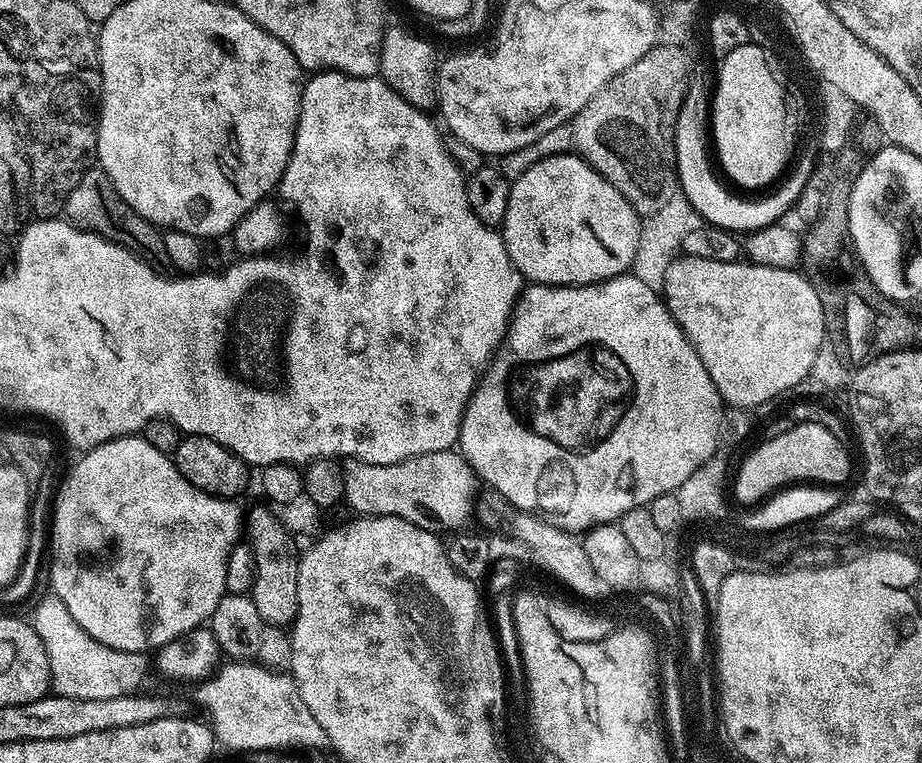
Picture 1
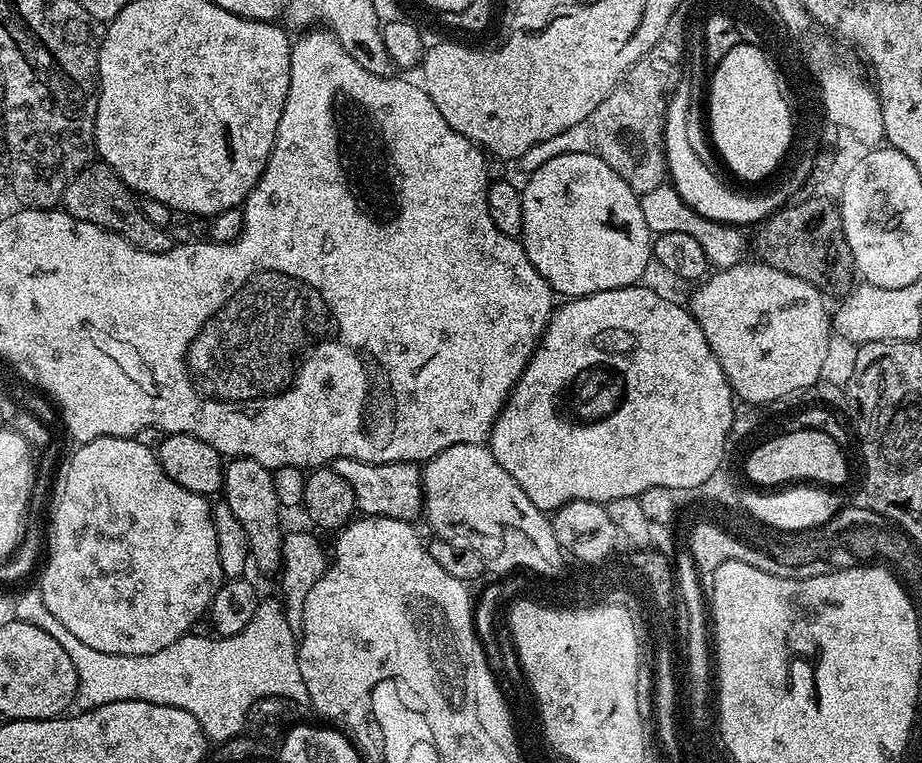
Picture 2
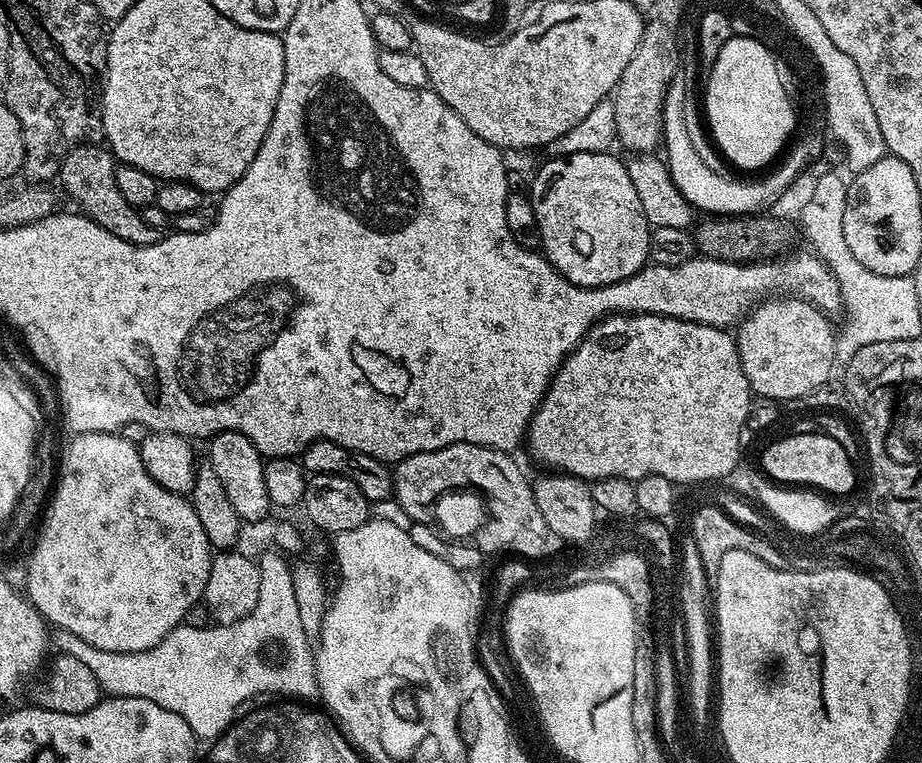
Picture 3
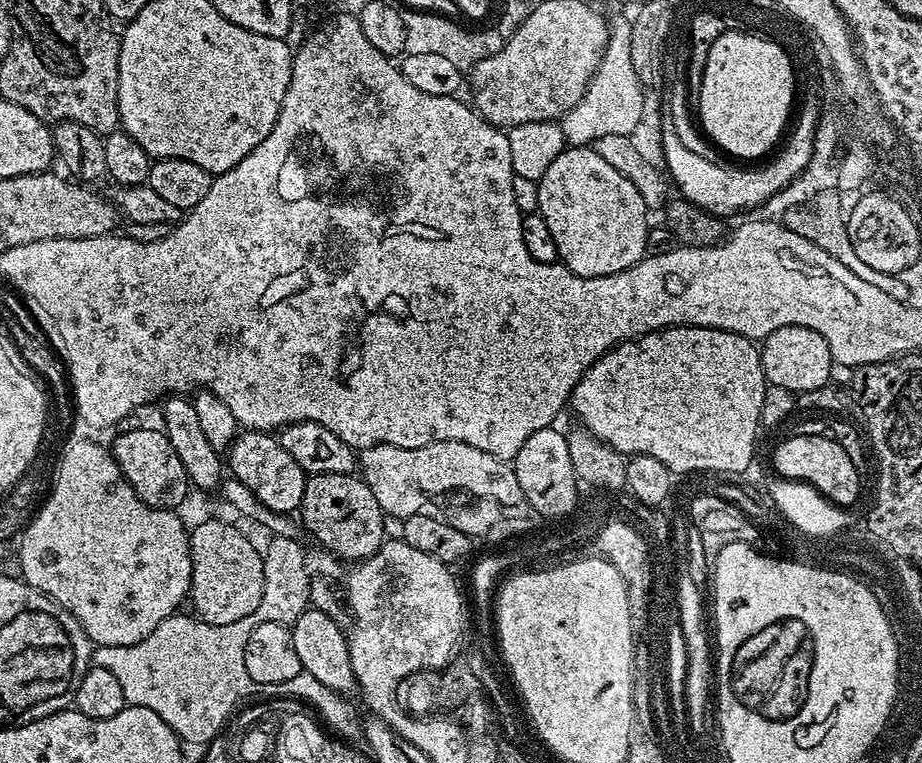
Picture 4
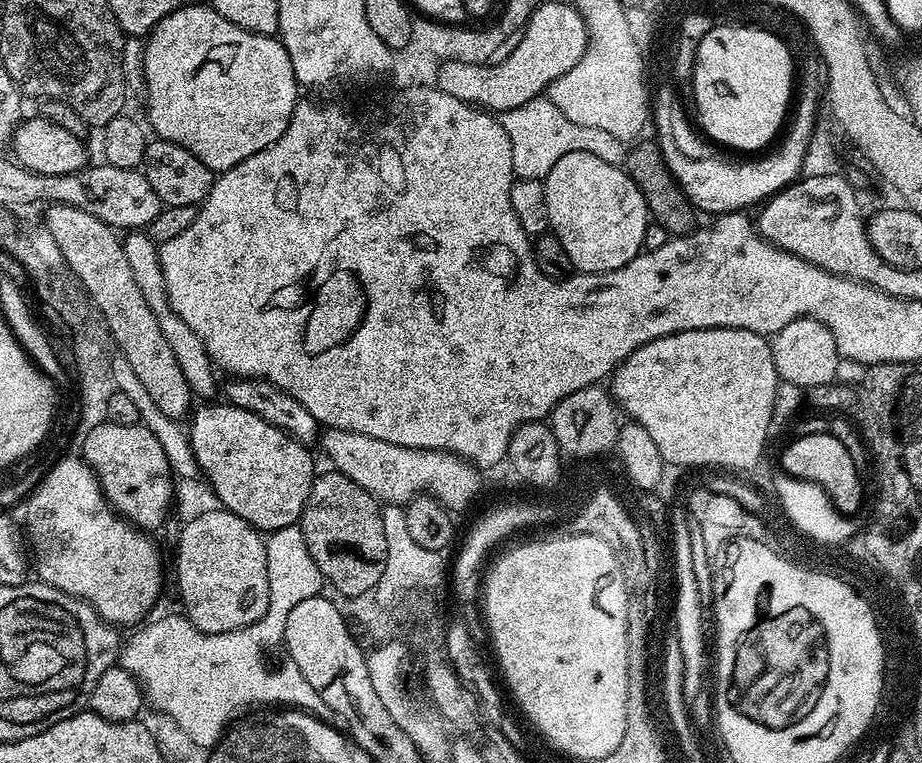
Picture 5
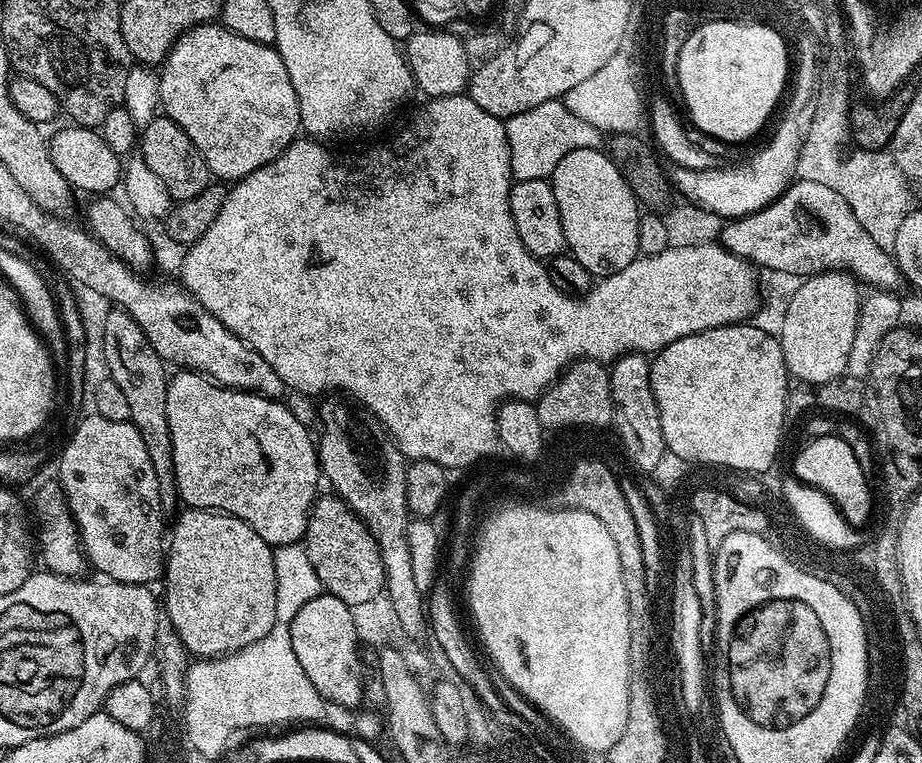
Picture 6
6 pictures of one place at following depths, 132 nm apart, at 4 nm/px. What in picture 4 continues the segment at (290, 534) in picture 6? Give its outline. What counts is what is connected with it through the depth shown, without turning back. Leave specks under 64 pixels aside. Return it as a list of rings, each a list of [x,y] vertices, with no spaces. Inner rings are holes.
[[[251,430],[241,431],[226,453],[226,464],[227,467],[228,464],[232,467],[231,475],[234,479],[242,482],[242,486],[247,486],[254,498],[262,502],[262,506],[285,514],[295,513],[299,509],[306,473],[302,466],[298,466],[298,462],[294,462],[294,458],[290,458],[290,454],[286,454],[286,450],[282,450],[275,435]]]

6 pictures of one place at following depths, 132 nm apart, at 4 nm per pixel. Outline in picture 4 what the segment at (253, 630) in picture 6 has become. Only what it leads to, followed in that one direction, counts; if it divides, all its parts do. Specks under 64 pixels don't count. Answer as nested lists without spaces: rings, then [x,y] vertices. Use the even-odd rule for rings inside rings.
[[[211,518],[210,520],[202,523],[202,526],[191,529],[188,537],[190,542],[190,554],[192,555],[192,590],[190,593],[190,604],[194,609],[195,615],[199,619],[205,620],[208,624],[217,624],[218,626],[226,626],[230,622],[238,622],[238,618],[246,618],[250,614],[254,614],[254,610],[258,610],[258,606],[262,602],[262,594],[264,593],[264,557],[259,547],[255,548],[252,545],[252,540],[244,532],[239,532],[232,524],[227,524],[224,520],[217,520],[217,518]]]

